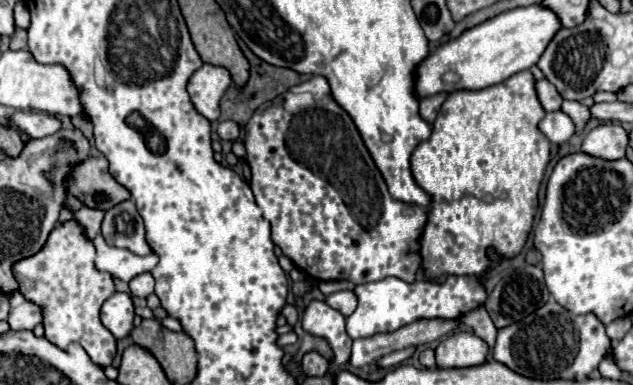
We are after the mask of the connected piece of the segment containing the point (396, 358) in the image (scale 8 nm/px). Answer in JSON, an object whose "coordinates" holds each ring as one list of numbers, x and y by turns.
{"coordinates":[[414,347,404,349,404,351,396,351,396,353,390,353,390,355,382,357,382,359,378,359,376,365,378,365,378,367,384,367,384,369,390,369,390,367,394,367,394,365,400,365,400,363,402,363,406,357,410,357,412,353,414,353]]}

